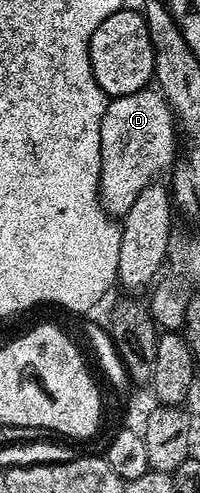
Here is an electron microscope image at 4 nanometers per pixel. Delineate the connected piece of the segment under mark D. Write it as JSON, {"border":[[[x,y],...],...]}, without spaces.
{"border":[[[156,89],[110,98],[99,129],[99,145],[101,172],[97,194],[101,196],[101,208],[110,217],[122,217],[131,209],[135,197],[159,176],[157,174],[168,172],[175,162],[179,151],[179,132],[173,110]]]}

